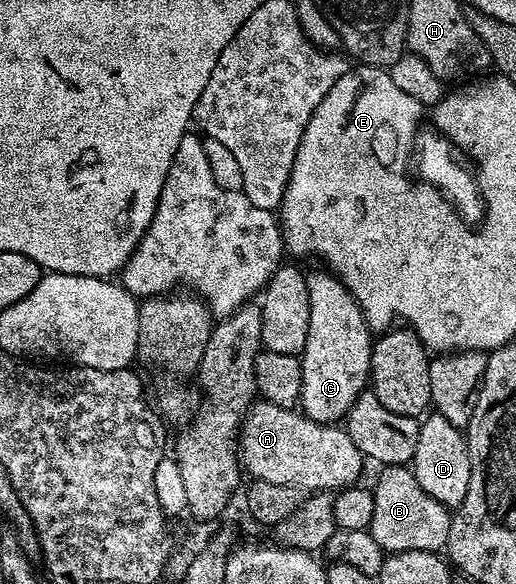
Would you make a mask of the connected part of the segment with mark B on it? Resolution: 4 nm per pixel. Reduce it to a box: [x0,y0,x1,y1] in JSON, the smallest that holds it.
[368,465,450,552]

